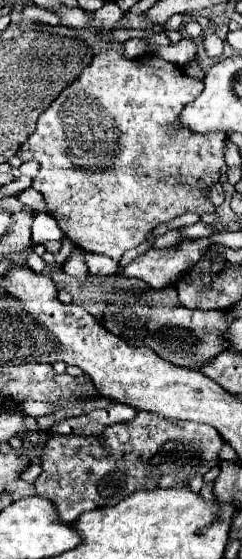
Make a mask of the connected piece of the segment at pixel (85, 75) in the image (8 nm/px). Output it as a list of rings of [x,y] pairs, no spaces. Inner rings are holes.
[[[116,50],[96,54],[92,64],[48,106],[38,118],[38,126],[28,142],[18,152],[18,158],[38,160],[40,172],[32,182],[32,188],[44,194],[48,214],[56,218],[62,232],[86,252],[104,254],[114,260],[138,244],[160,222],[170,222],[186,212],[212,212],[214,204],[202,202],[204,188],[194,186],[194,196],[166,196],[166,186],[172,182],[160,180],[160,174],[210,174],[216,178],[224,166],[224,132],[196,134],[180,122],[180,112],[204,90],[204,84],[186,76],[180,66],[166,62],[158,56],[140,56],[134,60],[124,58]]]

